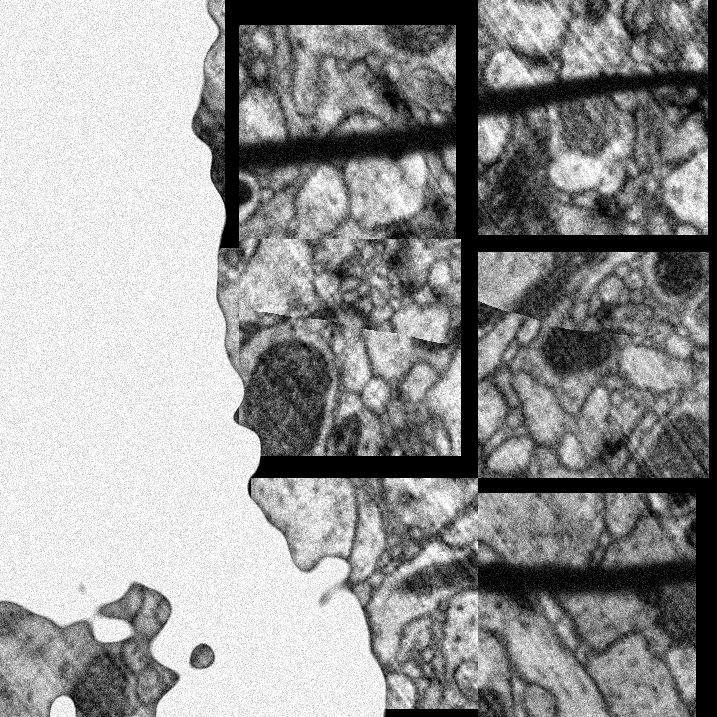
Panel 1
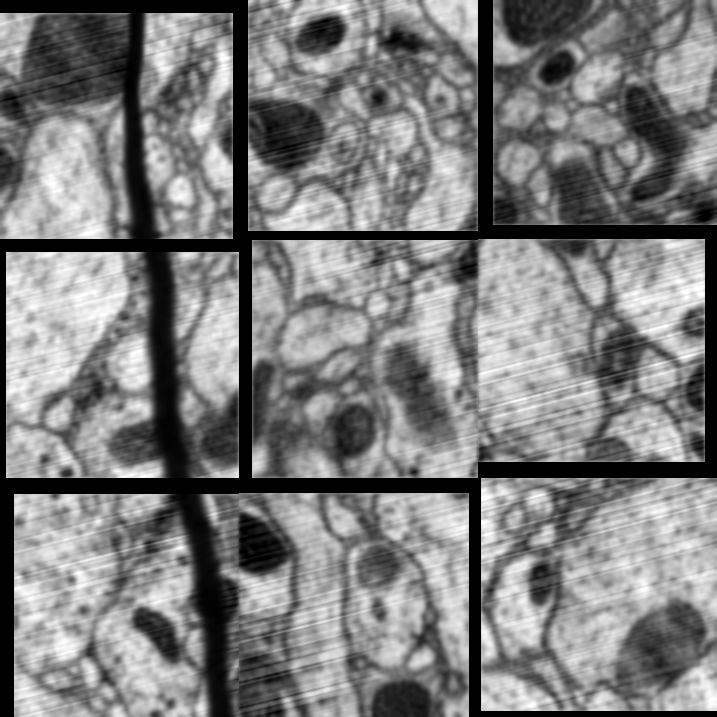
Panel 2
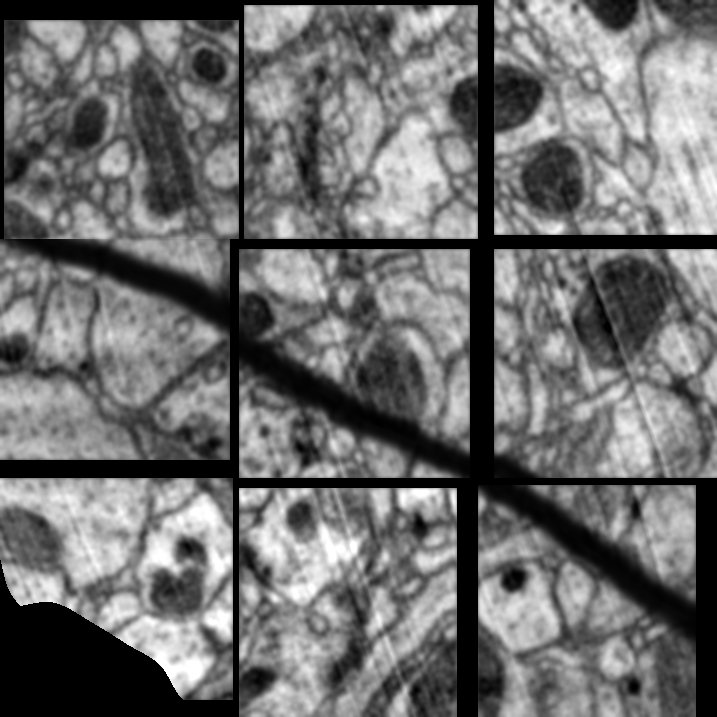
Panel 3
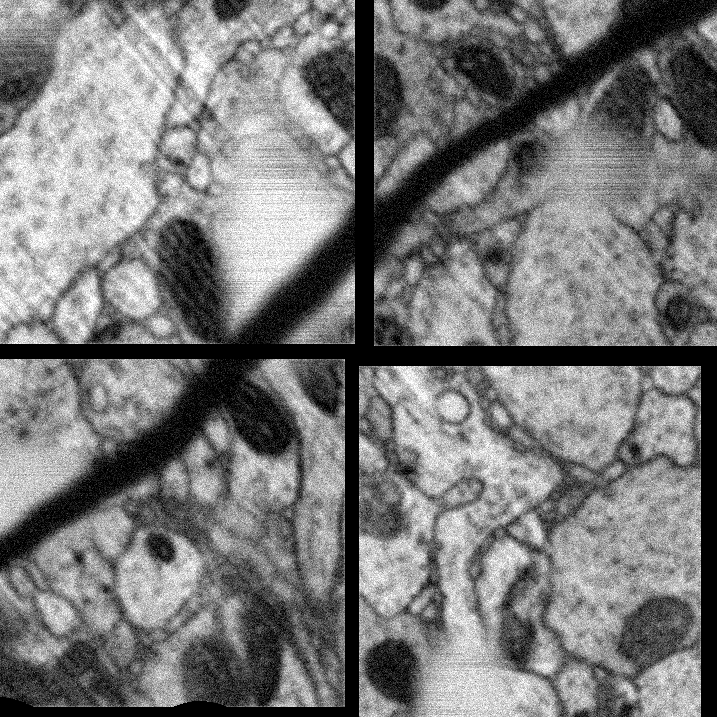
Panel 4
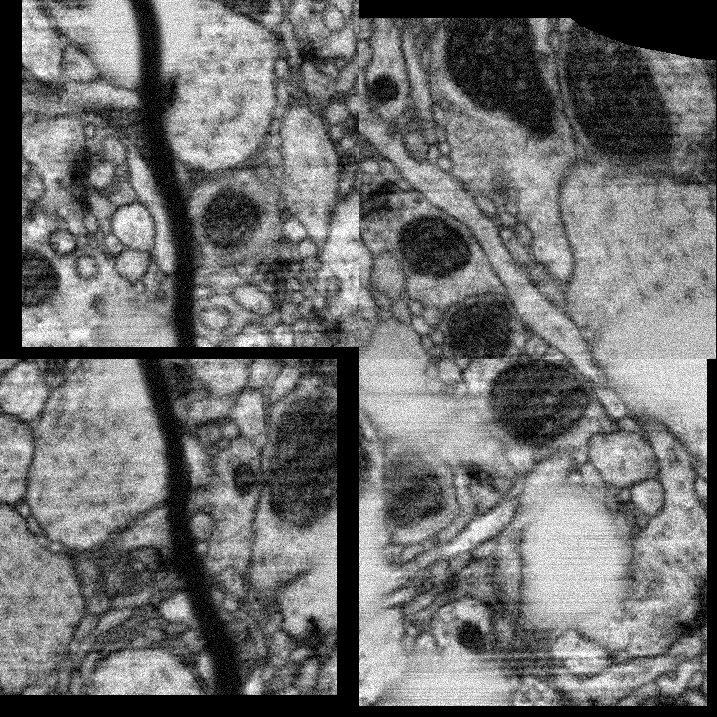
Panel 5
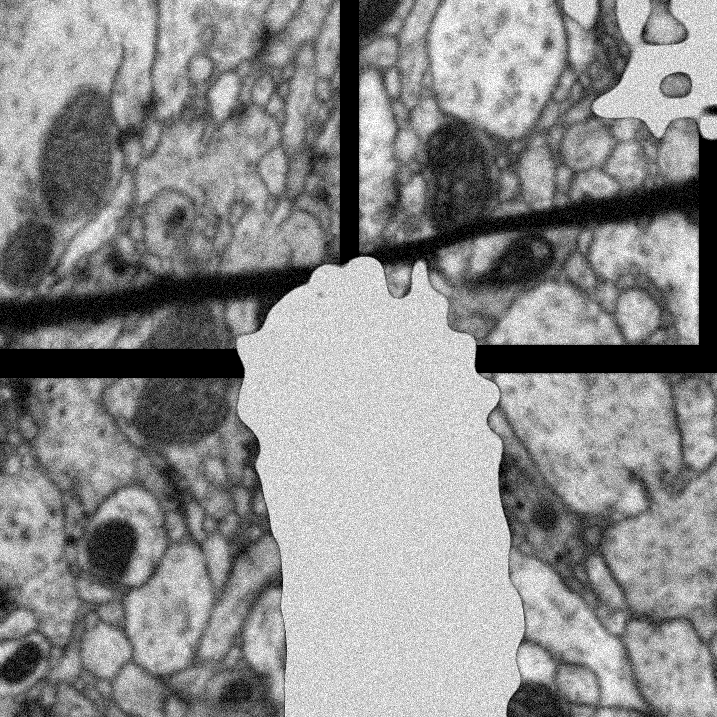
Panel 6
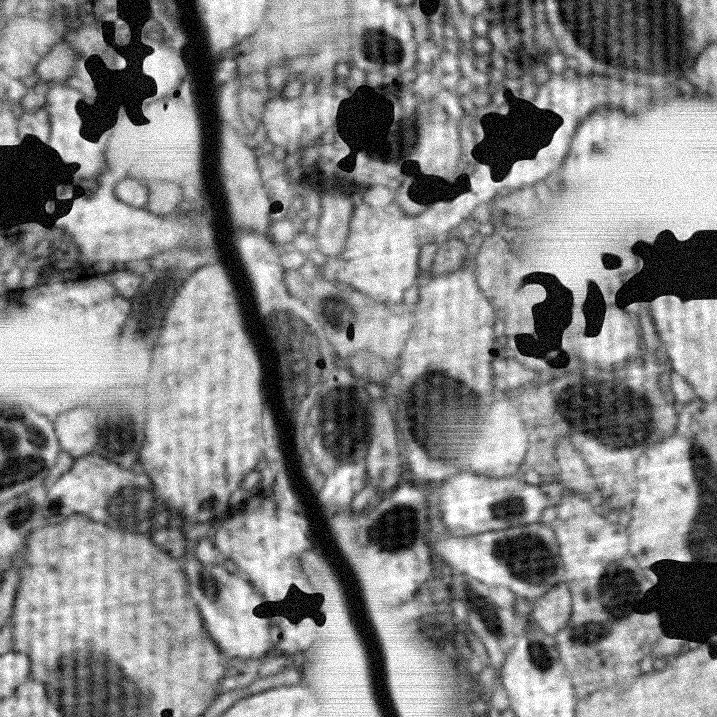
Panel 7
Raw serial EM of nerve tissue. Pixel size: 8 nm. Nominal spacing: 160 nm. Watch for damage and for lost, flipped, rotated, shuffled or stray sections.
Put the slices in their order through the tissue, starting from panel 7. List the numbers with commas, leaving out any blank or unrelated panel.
7, 2, 4, 3, 5, 1, 6

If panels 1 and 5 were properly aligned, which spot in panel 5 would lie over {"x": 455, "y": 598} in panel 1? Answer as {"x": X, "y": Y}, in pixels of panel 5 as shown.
{"x": 80, "y": 129}

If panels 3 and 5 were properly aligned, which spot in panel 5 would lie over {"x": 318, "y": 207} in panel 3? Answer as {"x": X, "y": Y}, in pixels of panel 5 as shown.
{"x": 281, "y": 304}

